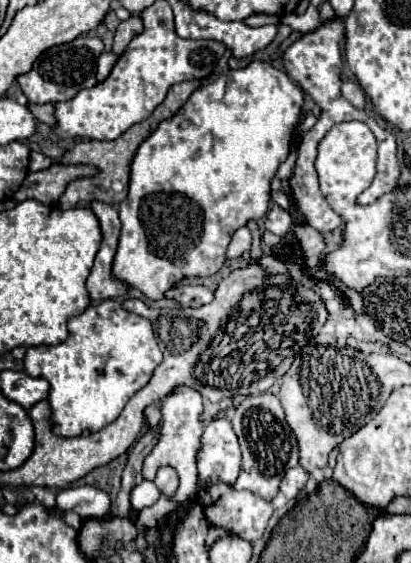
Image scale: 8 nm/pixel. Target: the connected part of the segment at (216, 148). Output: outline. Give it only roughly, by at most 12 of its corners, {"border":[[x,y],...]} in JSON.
{"border":[[264,62],[146,138],[112,276],[160,300],[266,216],[302,90]]}

